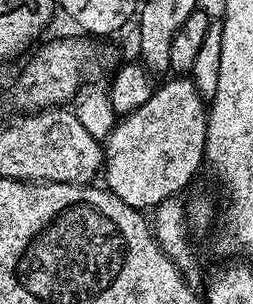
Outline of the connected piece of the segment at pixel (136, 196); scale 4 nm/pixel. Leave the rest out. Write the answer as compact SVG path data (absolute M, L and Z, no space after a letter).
M172 79L164 86L153 88L152 94L142 107L133 113L121 116L116 122L114 131L103 142L104 167L103 184L111 193L118 195L122 203L141 211L155 210L164 201L173 200L196 177L200 165L205 164L204 148L206 147L206 131L208 130L209 106L205 98L194 87L190 79Z

